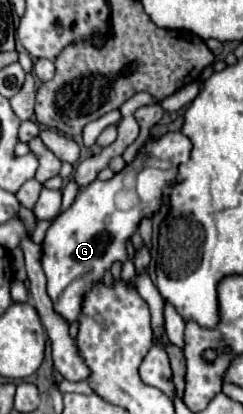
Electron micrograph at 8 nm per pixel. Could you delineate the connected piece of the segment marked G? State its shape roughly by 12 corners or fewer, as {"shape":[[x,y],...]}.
{"shape":[[148,140],[94,180],[42,242],[48,296],[72,324],[190,152]]}

